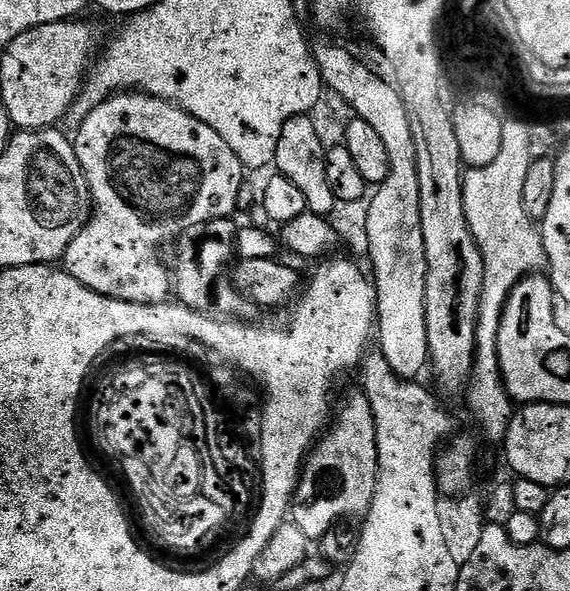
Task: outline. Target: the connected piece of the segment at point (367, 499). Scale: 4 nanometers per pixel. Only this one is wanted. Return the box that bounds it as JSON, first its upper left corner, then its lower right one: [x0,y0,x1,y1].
[292,389,378,538]

